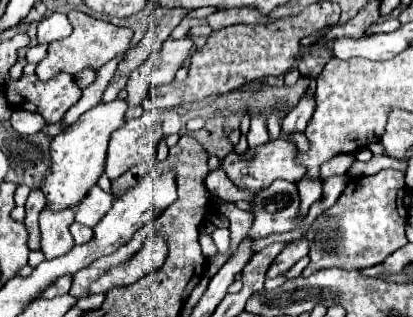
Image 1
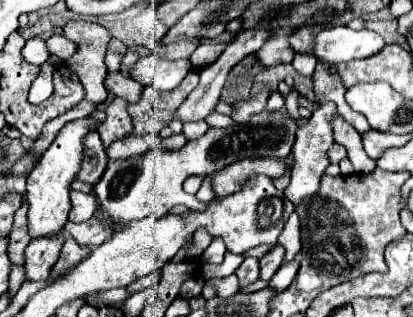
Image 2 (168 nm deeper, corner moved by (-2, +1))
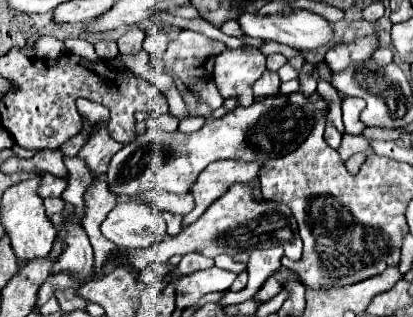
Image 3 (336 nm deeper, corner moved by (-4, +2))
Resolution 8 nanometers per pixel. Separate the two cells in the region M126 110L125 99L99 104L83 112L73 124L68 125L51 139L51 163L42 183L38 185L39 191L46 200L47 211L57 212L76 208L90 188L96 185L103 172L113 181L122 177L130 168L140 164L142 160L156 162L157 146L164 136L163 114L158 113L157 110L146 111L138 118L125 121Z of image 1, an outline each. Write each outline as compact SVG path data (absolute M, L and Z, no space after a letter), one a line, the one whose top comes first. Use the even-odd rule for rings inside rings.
M125 99L111 100L106 104L99 104L83 112L73 124L68 125L55 138L51 139L50 159L51 163L42 183L39 183L39 191L46 200L47 211L65 211L77 207L86 193L96 185L96 181L103 174L106 161L106 150L111 136L124 125L124 113L127 110Z
M157 110L146 111L115 130L108 143L103 169L111 181L122 177L142 160L156 162L157 146L164 136L162 115Z

